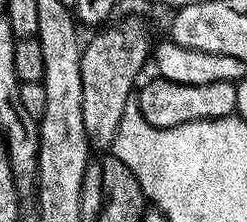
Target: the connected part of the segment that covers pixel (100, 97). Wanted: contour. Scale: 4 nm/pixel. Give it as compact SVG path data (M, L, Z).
M126 17L119 21L123 22L114 21L98 29L94 33L98 34L89 43L86 41L81 51L83 128L87 130L90 147L97 152L105 152L112 147L125 111L130 109L139 82L137 77L145 61L148 63L151 58L149 30L144 26L144 21L140 17Z

